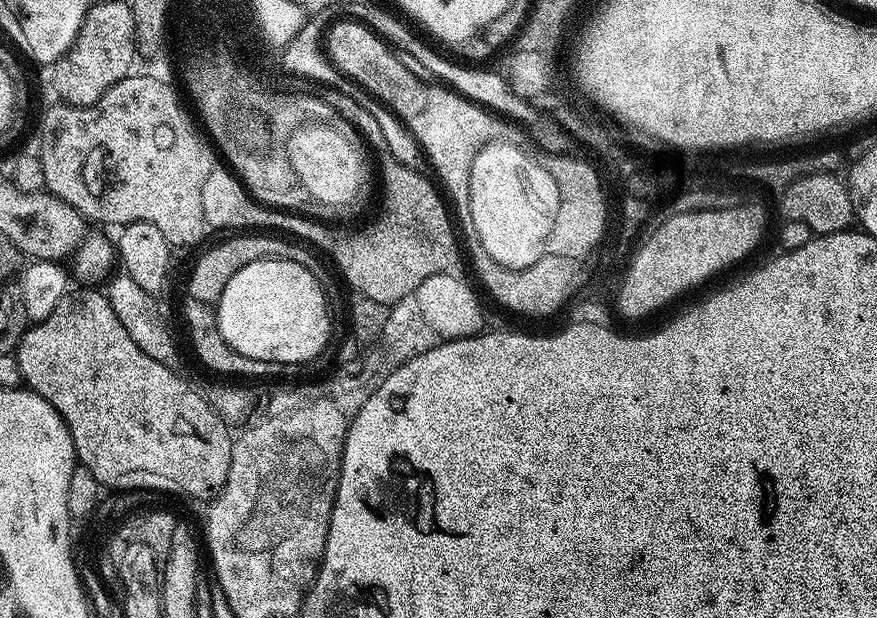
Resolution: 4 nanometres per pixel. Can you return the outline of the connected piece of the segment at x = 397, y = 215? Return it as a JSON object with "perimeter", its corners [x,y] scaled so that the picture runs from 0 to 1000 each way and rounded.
{"perimeter":[[[433,243],[430,252],[428,248],[426,259],[429,265],[433,264],[431,298],[433,291],[433,304],[438,309],[433,317],[433,345],[416,369],[410,369],[407,375],[387,375],[383,369],[373,369],[374,362],[368,354],[357,353],[351,346],[334,346],[328,340],[322,340],[318,350],[301,350],[301,343],[296,343],[301,330],[296,327],[291,337],[274,337],[274,350],[278,350],[278,356],[306,356],[306,372],[318,372],[339,390],[359,398],[366,409],[375,408],[380,424],[383,426],[382,439],[398,468],[403,466],[400,469],[403,474],[426,482],[426,489],[450,495],[455,485],[461,485],[464,479],[466,484],[491,445],[515,442],[515,427],[520,427],[520,413],[526,409],[526,403],[522,400],[522,375],[518,367],[512,332],[503,306],[496,296],[493,299],[481,280],[474,278],[479,275],[449,257],[441,243]]]}

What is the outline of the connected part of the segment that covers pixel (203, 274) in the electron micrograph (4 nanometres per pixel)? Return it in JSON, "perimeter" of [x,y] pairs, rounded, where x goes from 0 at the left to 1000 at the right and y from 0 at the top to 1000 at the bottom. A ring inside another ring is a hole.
{"perimeter":[[[265,379],[261,388],[255,388],[252,395],[246,395],[243,401],[235,403],[225,417],[223,429],[220,430],[219,442],[214,447],[214,479],[226,489],[245,494],[258,469],[258,456],[262,456],[262,450],[267,450],[267,443],[271,443],[271,437],[276,437],[276,430],[285,430],[285,424],[294,424],[295,421],[330,421],[331,424],[340,424],[340,430],[349,430],[349,437],[353,437],[353,443],[360,447],[360,451],[369,466],[369,477],[374,481],[375,494],[380,500],[388,497],[388,500],[391,500],[393,497],[393,468],[390,464],[389,455],[377,439],[374,442],[369,435],[368,424],[364,421],[366,416],[355,400],[342,392],[334,392],[328,385],[320,385],[315,379],[290,380],[294,379]],[[318,385],[324,388],[318,388]]]}

